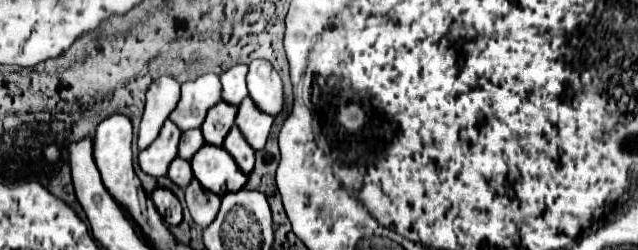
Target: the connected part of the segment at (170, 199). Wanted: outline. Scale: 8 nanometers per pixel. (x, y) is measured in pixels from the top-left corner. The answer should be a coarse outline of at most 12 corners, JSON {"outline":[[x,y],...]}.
{"outline":[[156,188],[152,200],[166,224],[182,222],[180,200],[170,188]]}

